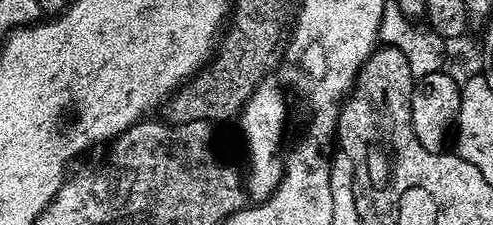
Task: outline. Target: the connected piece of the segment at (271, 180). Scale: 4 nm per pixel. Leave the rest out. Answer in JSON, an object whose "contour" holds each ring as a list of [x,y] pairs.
{"contour":[[[271,84],[260,85],[237,118],[239,129],[243,132],[243,141],[251,152],[251,170],[246,170],[245,188],[248,198],[255,203],[271,197],[283,177],[284,162],[281,160],[281,153],[279,157],[279,140],[283,137],[283,124],[287,121],[287,105],[283,102],[282,91]]]}

